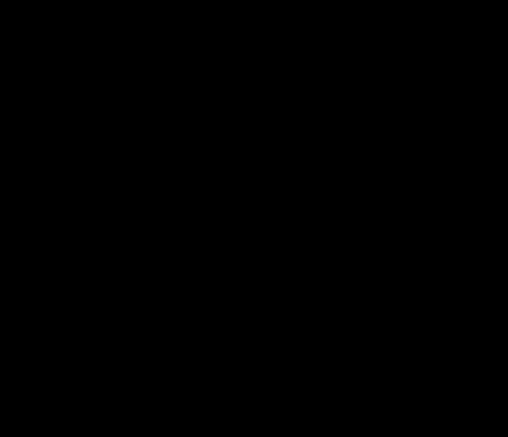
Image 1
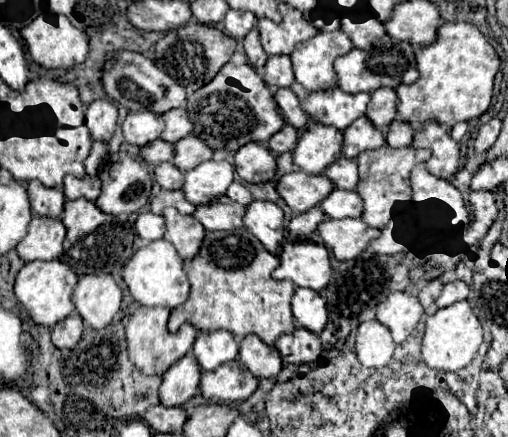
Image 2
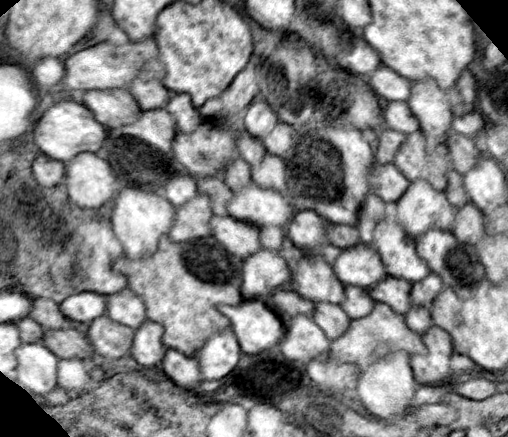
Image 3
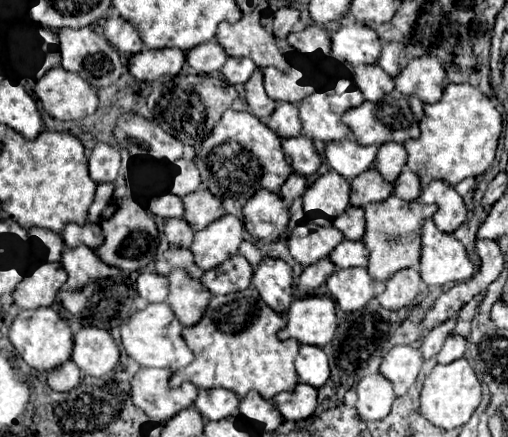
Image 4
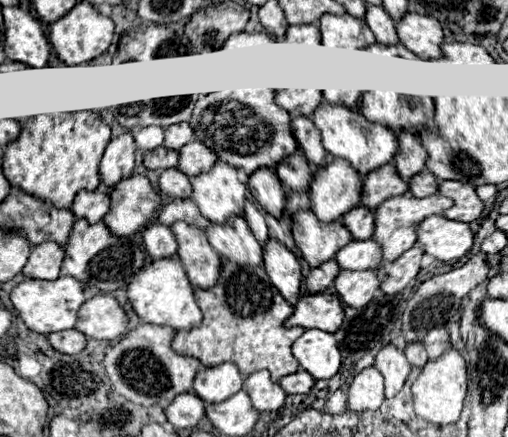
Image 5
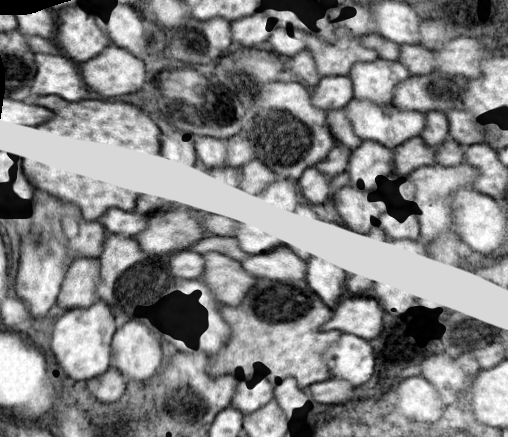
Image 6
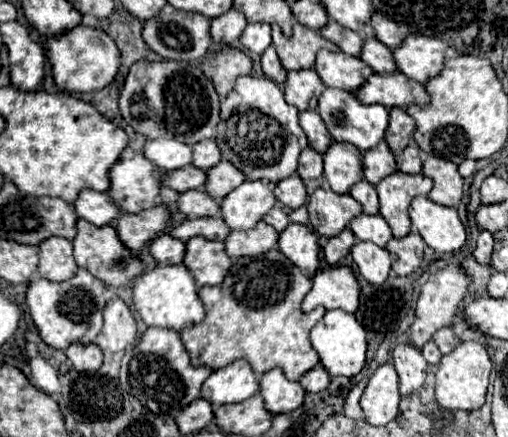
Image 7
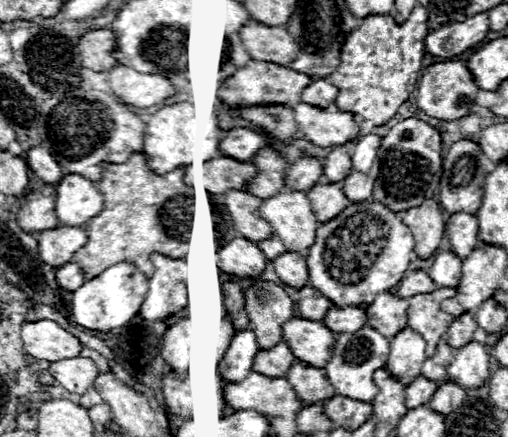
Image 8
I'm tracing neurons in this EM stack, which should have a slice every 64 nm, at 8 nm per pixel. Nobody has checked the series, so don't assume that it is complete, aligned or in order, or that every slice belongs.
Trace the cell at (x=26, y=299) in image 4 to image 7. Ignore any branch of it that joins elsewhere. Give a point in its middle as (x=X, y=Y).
(x=57, y=264)

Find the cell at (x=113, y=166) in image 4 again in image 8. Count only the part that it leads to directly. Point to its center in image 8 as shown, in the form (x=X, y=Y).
(x=331, y=128)

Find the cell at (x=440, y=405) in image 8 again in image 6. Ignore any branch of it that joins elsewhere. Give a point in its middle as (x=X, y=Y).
(x=432, y=32)

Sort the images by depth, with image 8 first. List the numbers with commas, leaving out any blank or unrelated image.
8, 7, 5, 6, 3, 2, 4

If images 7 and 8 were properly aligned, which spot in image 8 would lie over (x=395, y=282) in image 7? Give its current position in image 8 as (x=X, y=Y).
(x=156, y=374)

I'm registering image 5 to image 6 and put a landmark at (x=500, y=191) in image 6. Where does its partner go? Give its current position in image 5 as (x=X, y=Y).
(x=476, y=219)

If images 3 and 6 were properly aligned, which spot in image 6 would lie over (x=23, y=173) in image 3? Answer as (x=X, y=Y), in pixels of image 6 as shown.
(x=96, y=408)

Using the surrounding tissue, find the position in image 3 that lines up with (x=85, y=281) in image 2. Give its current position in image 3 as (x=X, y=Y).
(x=100, y=160)

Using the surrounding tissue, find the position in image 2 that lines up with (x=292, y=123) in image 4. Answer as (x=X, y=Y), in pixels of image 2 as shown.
(x=287, y=75)

